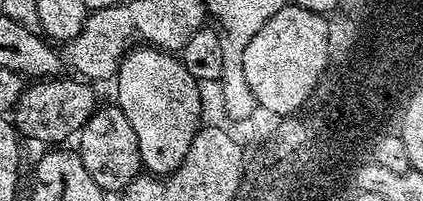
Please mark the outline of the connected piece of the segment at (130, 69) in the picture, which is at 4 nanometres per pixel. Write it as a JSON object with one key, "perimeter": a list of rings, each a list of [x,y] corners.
{"perimeter":[[[150,50],[147,52],[150,52],[147,56],[127,55],[122,61],[121,68],[116,75],[116,83],[118,82],[116,104],[121,108],[124,118],[132,122],[132,130],[136,130],[143,169],[155,177],[165,178],[181,167],[192,146],[194,136],[203,123],[204,113],[201,108],[198,82],[192,74],[188,74],[181,59],[168,51]]]}

